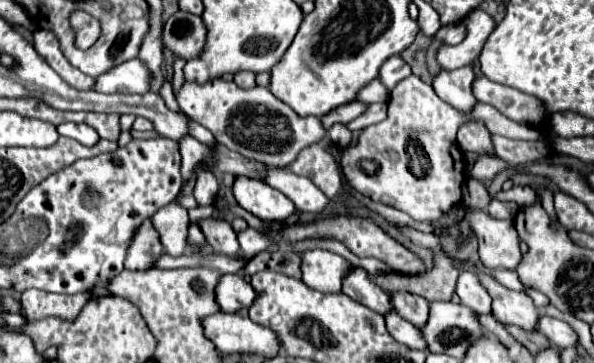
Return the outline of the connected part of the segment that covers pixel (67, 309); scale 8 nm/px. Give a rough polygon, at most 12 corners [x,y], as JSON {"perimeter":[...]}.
{"perimeter":[[30,288],[20,314],[30,322],[74,320],[92,296]]}

